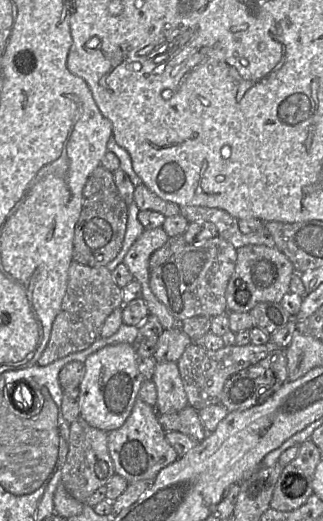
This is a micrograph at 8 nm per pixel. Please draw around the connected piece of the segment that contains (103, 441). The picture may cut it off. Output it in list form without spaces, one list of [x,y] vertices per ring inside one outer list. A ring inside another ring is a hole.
[[[79,417],[70,424],[68,454],[61,468],[61,483],[76,500],[86,500],[100,487],[105,486],[115,474],[108,449],[108,433],[92,427]]]

